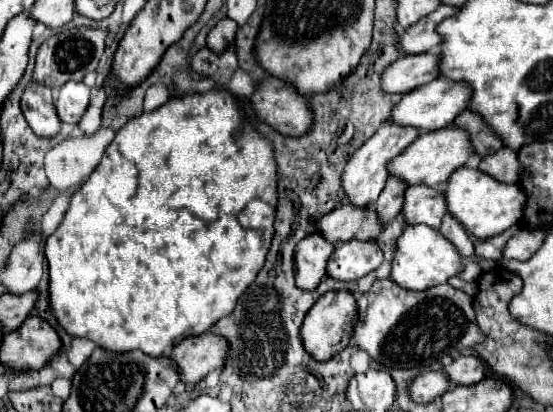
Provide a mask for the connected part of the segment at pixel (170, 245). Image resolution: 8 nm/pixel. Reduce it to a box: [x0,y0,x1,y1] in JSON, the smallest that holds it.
[46,89,276,357]

